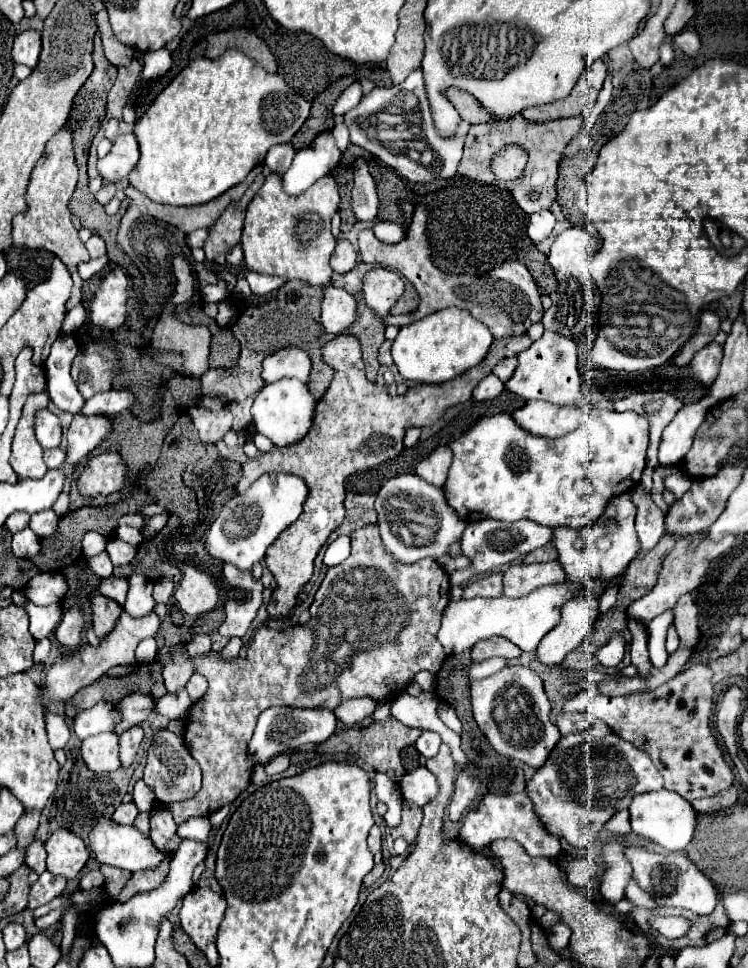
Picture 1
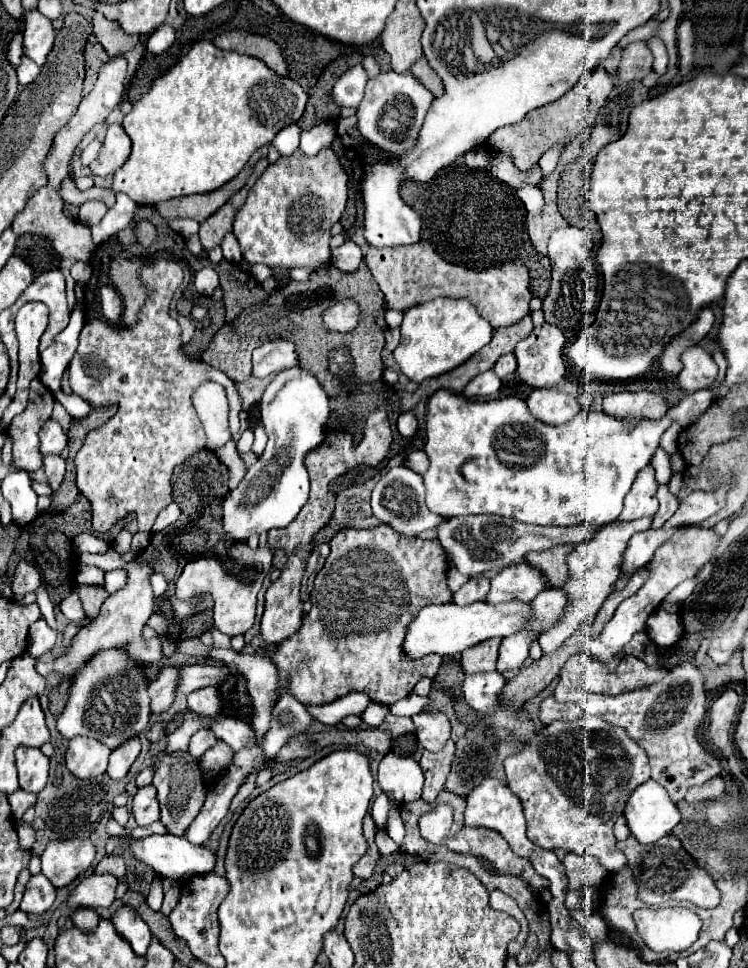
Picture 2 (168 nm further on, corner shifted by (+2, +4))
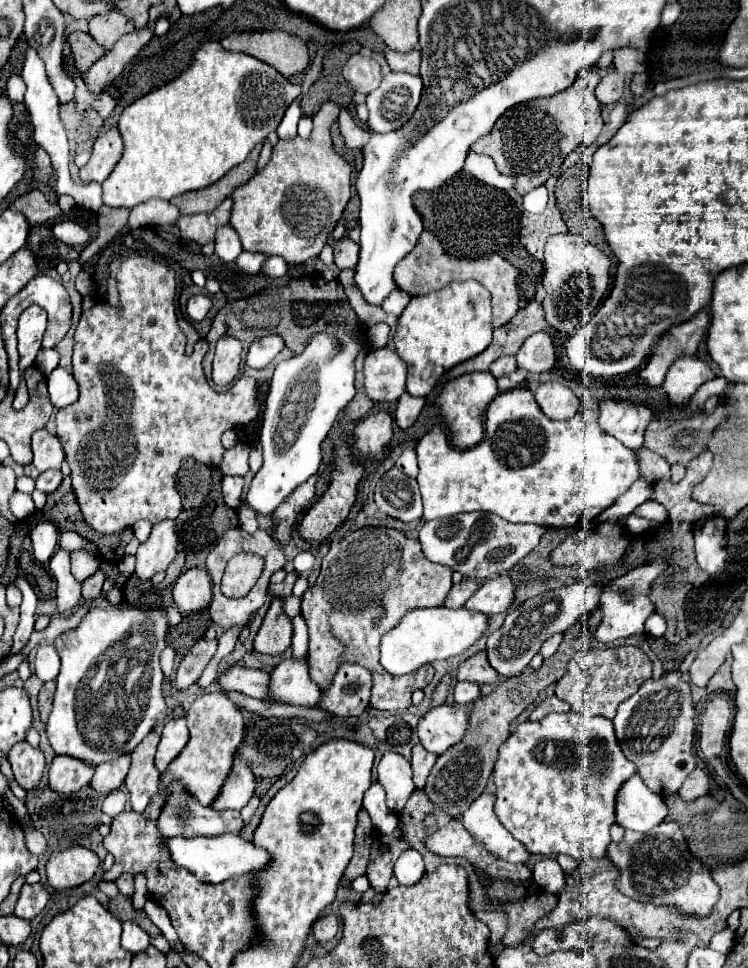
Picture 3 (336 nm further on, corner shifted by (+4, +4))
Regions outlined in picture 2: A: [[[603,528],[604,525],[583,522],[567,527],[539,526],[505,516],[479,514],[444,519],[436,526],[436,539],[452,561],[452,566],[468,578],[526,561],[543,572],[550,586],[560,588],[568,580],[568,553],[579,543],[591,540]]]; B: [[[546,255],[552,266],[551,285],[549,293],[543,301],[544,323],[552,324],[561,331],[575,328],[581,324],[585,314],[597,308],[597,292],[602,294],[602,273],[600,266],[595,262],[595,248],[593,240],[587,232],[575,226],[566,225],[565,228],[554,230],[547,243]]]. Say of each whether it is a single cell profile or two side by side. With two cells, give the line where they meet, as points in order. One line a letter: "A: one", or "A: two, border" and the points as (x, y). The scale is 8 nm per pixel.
A: two, border (574, 546), (572, 544), (558, 544), (547, 549), (533, 550), (523, 558), (524, 560)
B: one

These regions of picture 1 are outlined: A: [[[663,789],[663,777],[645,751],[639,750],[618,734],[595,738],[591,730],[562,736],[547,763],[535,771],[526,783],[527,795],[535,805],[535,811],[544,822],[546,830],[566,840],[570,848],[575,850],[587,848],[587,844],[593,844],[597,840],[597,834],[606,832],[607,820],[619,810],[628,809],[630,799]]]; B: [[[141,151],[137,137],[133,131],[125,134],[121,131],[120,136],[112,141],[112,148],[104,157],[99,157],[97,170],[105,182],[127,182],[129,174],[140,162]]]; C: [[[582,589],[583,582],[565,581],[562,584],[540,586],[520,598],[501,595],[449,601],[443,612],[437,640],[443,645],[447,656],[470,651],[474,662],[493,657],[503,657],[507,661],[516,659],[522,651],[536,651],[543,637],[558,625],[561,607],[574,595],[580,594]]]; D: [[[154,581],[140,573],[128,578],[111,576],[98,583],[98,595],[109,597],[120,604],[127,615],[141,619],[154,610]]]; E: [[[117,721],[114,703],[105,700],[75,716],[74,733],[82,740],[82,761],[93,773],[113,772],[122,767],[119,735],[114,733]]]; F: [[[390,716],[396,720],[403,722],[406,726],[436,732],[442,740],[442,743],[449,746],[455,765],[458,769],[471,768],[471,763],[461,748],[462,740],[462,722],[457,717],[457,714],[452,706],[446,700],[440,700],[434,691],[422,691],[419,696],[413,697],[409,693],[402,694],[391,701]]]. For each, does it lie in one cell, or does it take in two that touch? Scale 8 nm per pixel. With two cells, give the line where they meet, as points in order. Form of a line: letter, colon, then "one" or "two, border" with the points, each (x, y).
A: one
B: one
C: two, border (470, 650), (478, 640), (499, 635), (506, 637), (521, 651)
D: two, border (127, 578), (128, 589), (122, 606)
E: two, border (113, 732), (97, 733), (82, 740)
F: two, border (441, 700), (436, 708), (438, 717), (459, 735)

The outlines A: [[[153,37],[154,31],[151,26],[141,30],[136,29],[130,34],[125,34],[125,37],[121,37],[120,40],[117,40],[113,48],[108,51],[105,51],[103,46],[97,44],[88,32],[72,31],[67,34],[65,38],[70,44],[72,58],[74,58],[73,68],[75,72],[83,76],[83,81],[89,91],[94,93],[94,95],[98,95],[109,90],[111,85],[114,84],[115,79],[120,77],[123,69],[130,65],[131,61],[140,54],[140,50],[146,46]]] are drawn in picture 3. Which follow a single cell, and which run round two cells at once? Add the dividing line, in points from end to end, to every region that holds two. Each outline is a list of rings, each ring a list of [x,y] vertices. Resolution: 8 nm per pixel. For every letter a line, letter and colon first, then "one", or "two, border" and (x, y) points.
A: two, border (106, 51), (88, 68), (83, 76)

